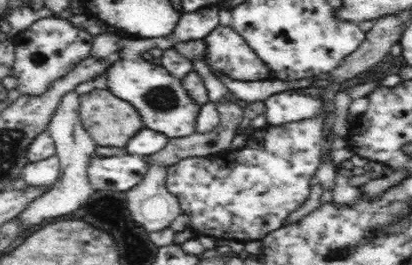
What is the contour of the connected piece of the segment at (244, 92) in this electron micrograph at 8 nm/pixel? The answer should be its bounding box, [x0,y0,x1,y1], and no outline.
[223,79,286,104]

